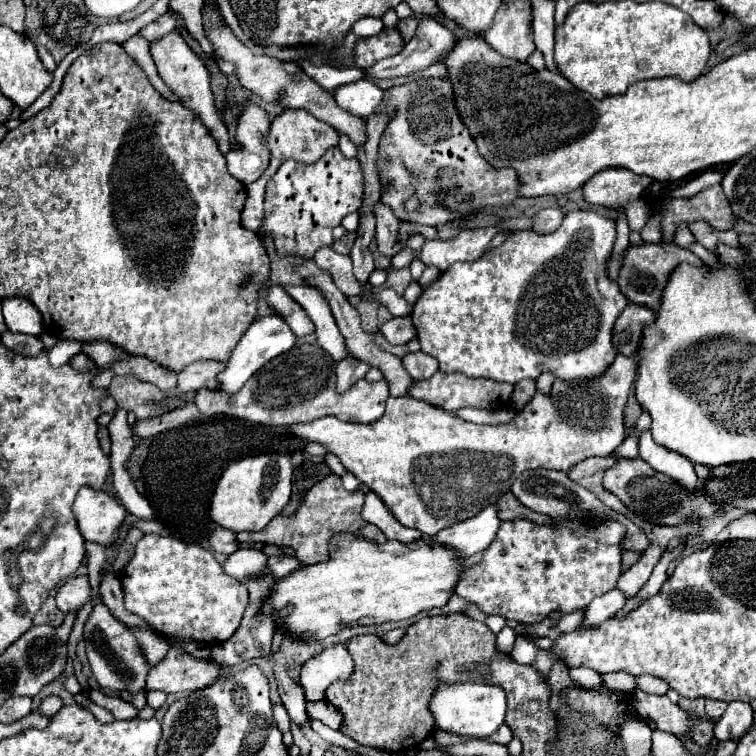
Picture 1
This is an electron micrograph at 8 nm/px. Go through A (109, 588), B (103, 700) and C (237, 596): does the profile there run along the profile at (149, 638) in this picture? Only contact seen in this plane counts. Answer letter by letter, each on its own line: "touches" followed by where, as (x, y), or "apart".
A: touches (143, 629)
B: apart
C: touches (161, 634)

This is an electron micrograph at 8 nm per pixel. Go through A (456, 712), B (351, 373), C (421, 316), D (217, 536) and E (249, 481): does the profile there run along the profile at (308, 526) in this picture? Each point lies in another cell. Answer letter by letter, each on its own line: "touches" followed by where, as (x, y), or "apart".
A: apart
B: apart
C: apart
D: touches (237, 539)
E: touches (259, 529)

